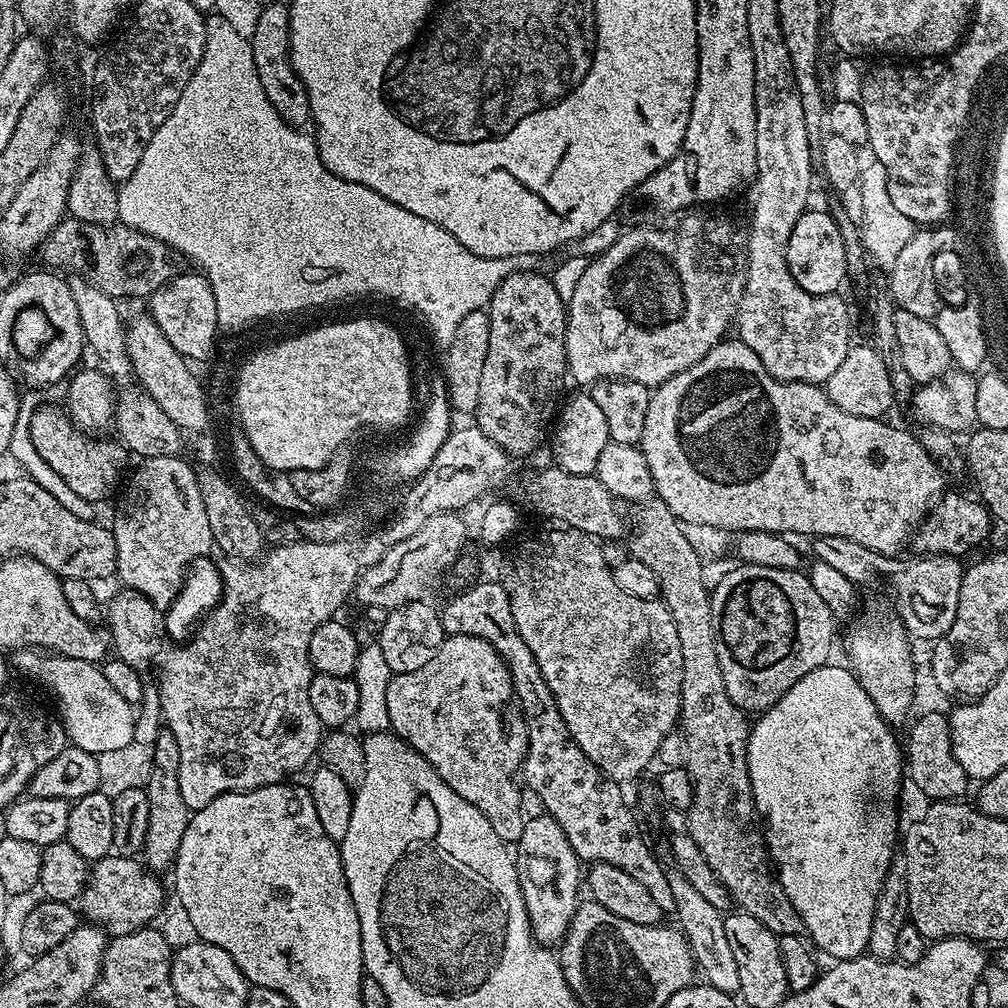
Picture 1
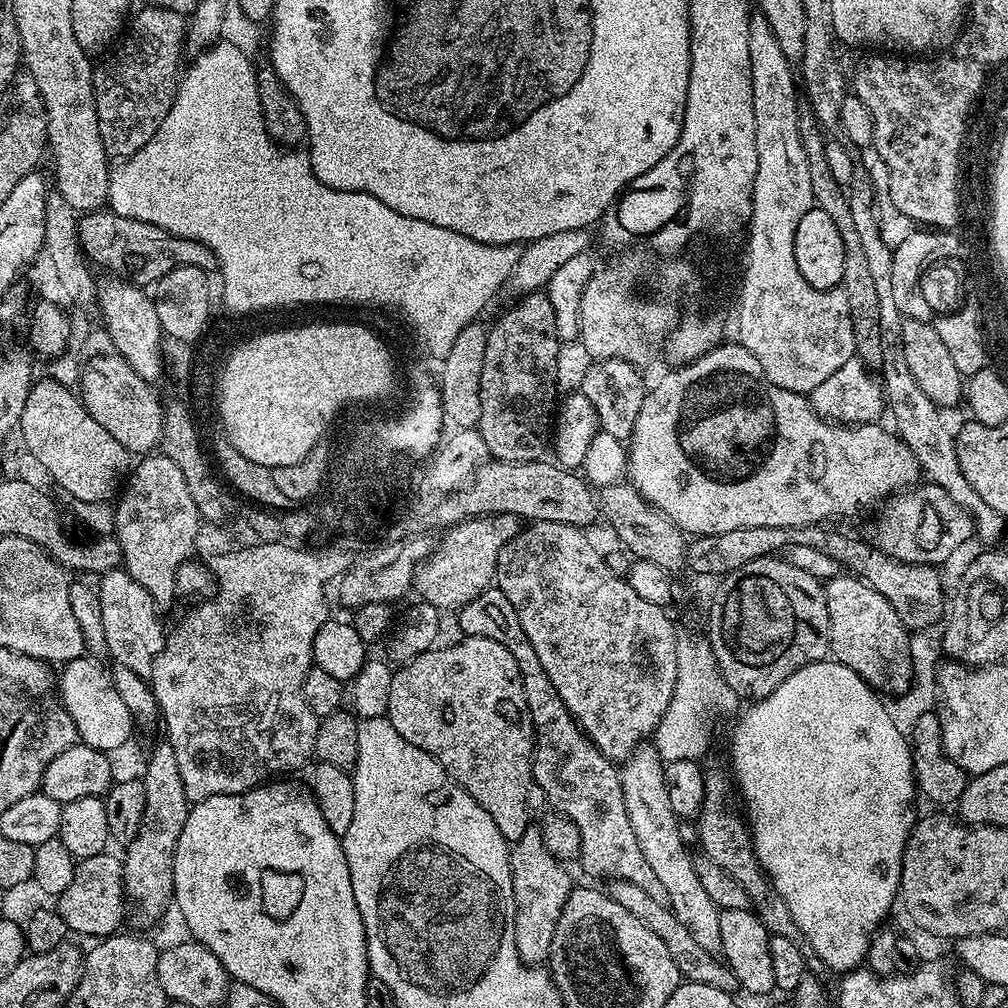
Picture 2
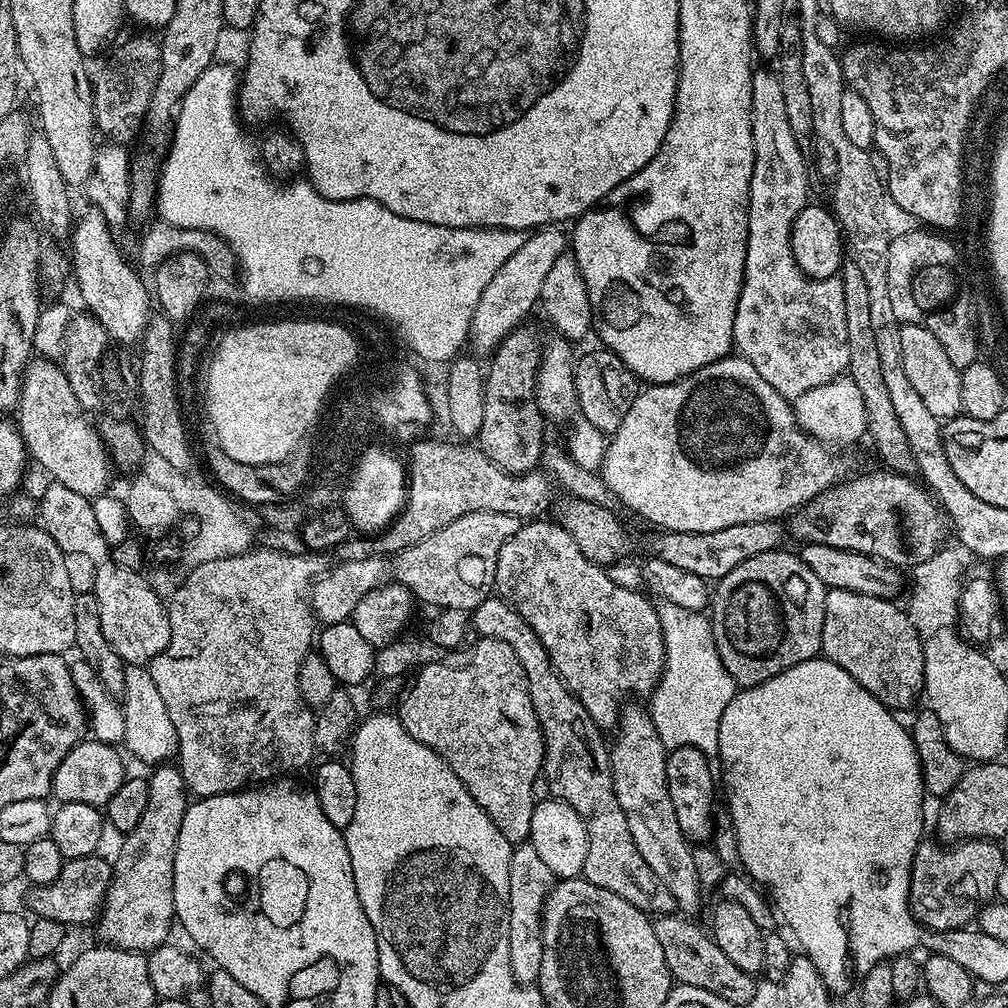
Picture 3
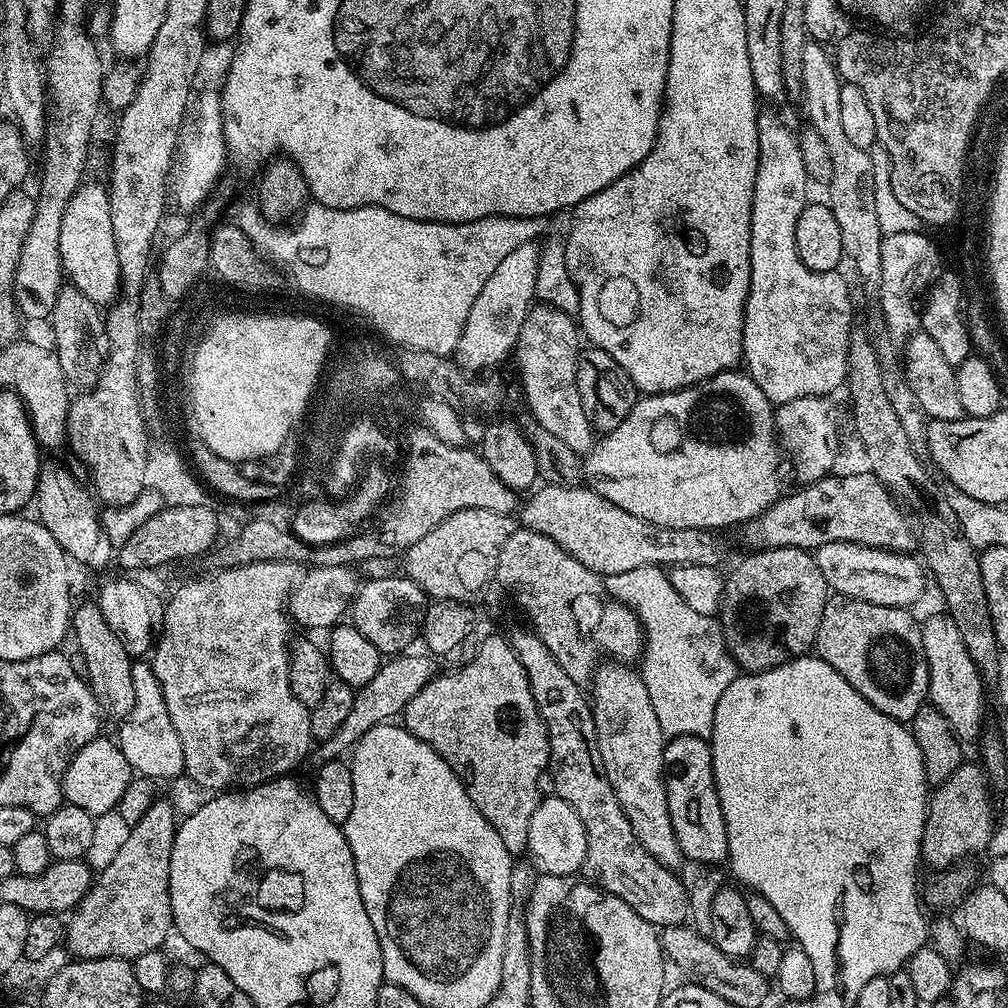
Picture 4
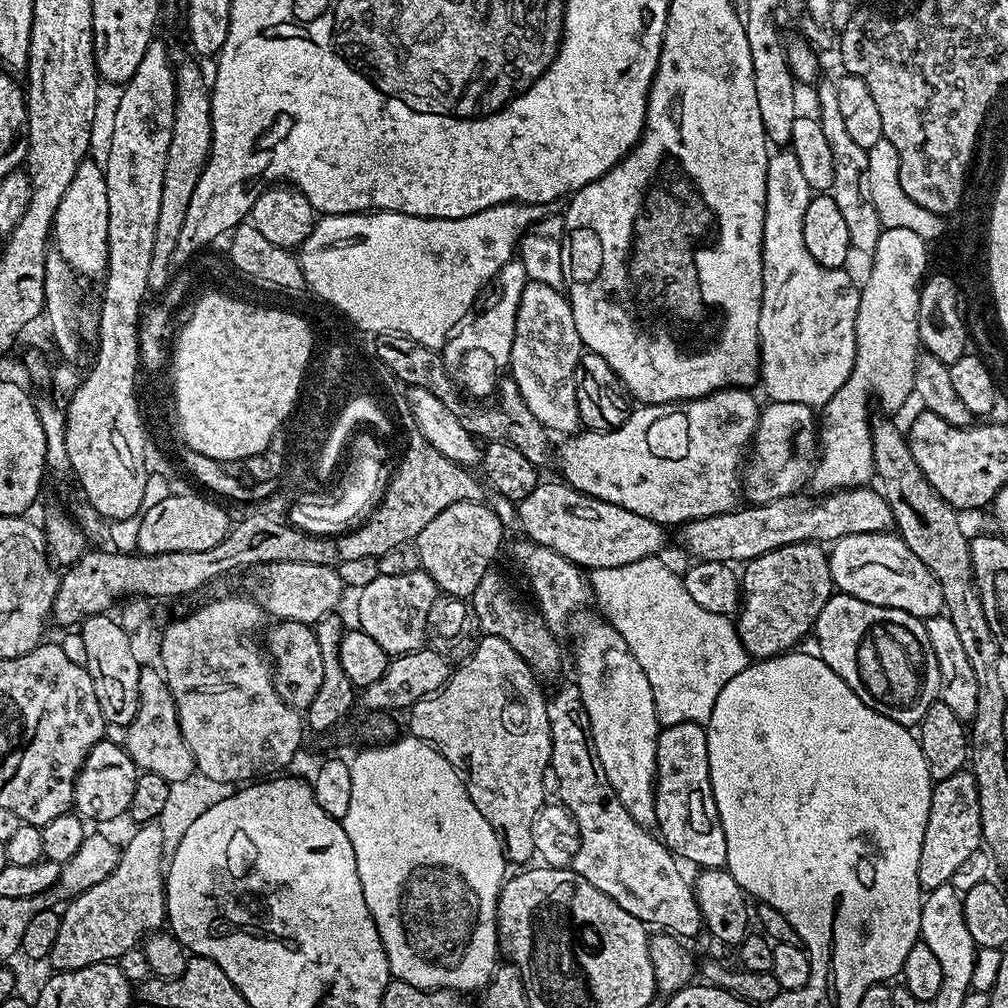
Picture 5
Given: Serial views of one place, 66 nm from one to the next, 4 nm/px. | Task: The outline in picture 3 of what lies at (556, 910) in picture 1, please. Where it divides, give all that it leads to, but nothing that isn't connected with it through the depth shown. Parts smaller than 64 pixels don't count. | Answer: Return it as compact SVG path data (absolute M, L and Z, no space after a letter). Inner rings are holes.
M525 842L511 849L508 858L510 870L510 898L508 899L508 937L510 938L510 970L522 986L539 981L542 970L542 922L544 903L554 887L554 877L532 844Z

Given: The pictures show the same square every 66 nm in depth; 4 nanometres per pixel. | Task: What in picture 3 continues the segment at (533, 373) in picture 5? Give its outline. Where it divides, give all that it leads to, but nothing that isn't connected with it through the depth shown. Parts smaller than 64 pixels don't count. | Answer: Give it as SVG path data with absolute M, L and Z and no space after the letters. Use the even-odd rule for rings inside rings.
M553 335L553 340L543 345L540 353L540 369L536 372L536 401L541 414L549 421L572 420L572 429L568 432L566 449L578 466L596 472L604 461L604 452L608 449L605 433L599 432L586 418L580 415L580 403L576 397L576 378L574 375L573 345L563 335Z

